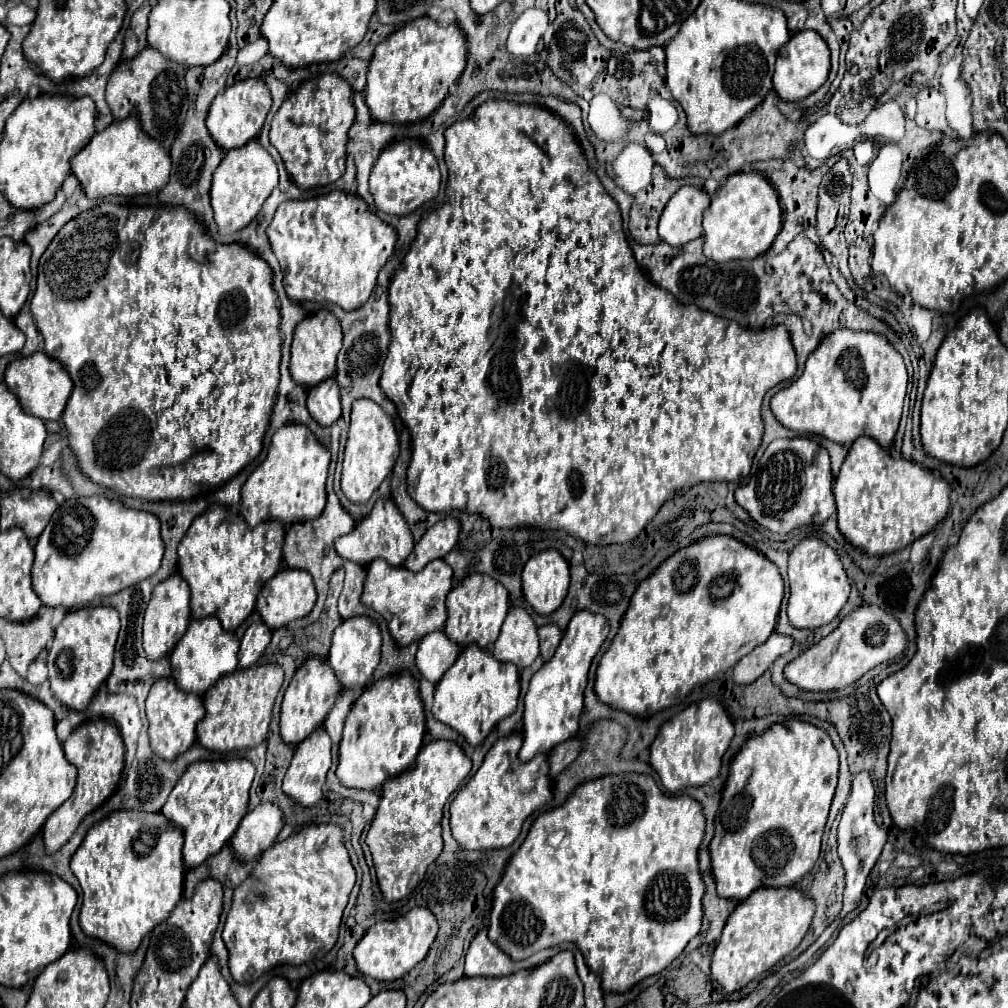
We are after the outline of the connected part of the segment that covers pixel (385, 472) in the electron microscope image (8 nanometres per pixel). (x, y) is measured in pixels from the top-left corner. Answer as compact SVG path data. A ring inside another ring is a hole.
M365 398L355 400L351 410L351 428L341 472L343 494L355 504L365 504L371 498L371 494L381 486L381 482L391 474L397 456L399 456L399 440L391 418L373 400Z

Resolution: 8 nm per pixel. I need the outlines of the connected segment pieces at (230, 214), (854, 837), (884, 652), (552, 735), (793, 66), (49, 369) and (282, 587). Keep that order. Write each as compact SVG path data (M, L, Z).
M251 140L241 148L227 150L225 158L217 166L211 184L211 206L215 212L215 222L221 234L233 234L245 228L261 210L263 202L269 198L277 186L277 166L271 154L257 142Z
M859 772L859 774L853 778L851 794L849 794L849 798L847 798L847 804L845 804L843 814L841 814L841 822L839 822L839 826L837 826L837 854L839 854L839 860L841 860L841 864L843 864L843 868L845 868L843 910L841 910L841 914L837 916L837 920L821 934L821 938L817 938L799 958L795 958L793 962L785 964L779 972L775 972L775 974L771 974L767 980L763 980L767 992L771 992L787 972L791 972L791 970L795 970L795 968L803 968L803 966L809 964L809 961L812 961L815 956L814 954L823 947L825 942L829 940L829 936L837 930L837 926L841 924L841 920L843 920L851 910L857 908L857 904L859 904L859 900L861 900L861 894L863 894L863 888L865 888L865 882L867 882L867 876L869 876L871 868L875 866L877 858L881 856L881 850L883 850L883 846L885 846L885 842L887 842L885 830L875 824L875 818L873 818L873 804L875 804L875 790L873 790L871 776L869 776L867 772Z
M859 606L845 616L839 626L819 644L803 650L785 666L785 680L805 692L841 690L881 662L899 656L907 648L907 636L901 624L879 606Z
M577 612L555 652L555 656L537 670L529 682L525 694L525 712L523 712L523 746L519 750L519 760L527 762L535 754L551 752L563 740L569 740L579 730L579 716L583 710L583 690L587 686L587 674L593 656L599 652L603 640L609 634L609 624L605 616L593 612Z
M811 30L799 32L779 50L775 74L773 74L773 88L783 102L799 102L825 84L829 70L831 70L831 62L829 62L829 48L825 40Z
M35 352L31 356L17 356L5 370L5 384L19 396L23 408L31 412L33 416L39 416L41 420L59 420L61 412L65 410L65 404L69 400L69 394L73 390L73 382L65 368L49 358L45 352Z
M283 570L283 572L275 574L271 580L267 580L267 584L261 588L261 592L257 596L257 612L261 614L263 622L271 630L277 630L297 618L307 616L313 610L315 600L317 600L315 584L307 570Z

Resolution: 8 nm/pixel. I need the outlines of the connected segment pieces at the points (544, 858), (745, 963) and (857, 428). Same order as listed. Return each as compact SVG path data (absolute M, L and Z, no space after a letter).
M629 772L629 774L613 774L613 776L609 774L609 776L599 776L595 780L587 780L579 784L561 806L541 814L533 822L525 842L505 866L505 874L493 890L493 910L489 914L489 938L513 960L529 958L539 950L559 946L563 942L573 942L585 956L587 966L601 976L603 992L627 992L643 978L667 968L683 952L687 942L695 938L701 930L701 898L705 894L705 886L699 876L697 850L703 840L703 834L705 834L705 816L701 804L691 796L665 796L657 788L653 778L647 774Z
M759 888L727 918L711 960L711 982L719 992L735 992L793 952L803 940L815 904L797 888Z
M841 328L825 336L817 350L807 358L805 372L789 388L779 390L771 398L771 410L783 426L795 432L811 432L843 446L851 446L859 436L871 436L883 448L889 448L899 428L905 390L907 368L901 354L887 342L887 338L871 332L853 332L849 328Z

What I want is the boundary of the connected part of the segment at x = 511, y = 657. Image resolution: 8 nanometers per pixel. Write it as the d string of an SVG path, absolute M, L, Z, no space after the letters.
M511 608L499 638L493 644L493 656L515 664L519 670L533 664L539 656L537 626L523 608Z

